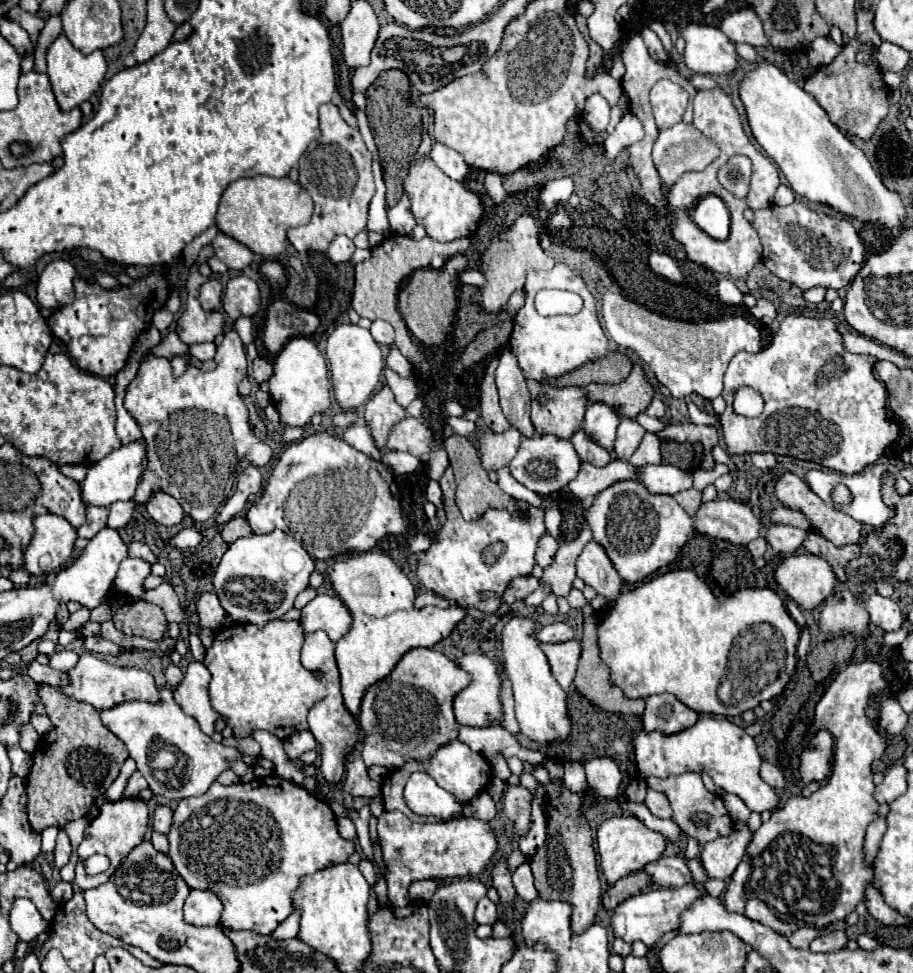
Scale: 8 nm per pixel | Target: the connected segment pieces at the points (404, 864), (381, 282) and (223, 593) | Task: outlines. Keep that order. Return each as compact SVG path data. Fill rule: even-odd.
M382 812L378 816L378 840L386 862L388 899L394 907L410 904L408 884L416 880L478 878L498 854L498 838L492 826L478 818L454 818L442 824L416 824L402 812Z
M388 236L380 246L372 248L372 256L366 262L356 264L356 286L354 286L354 296L352 296L352 308L362 316L362 318L370 318L370 320L386 320L392 324L394 332L396 332L396 340L394 346L422 372L428 374L430 366L428 364L420 364L422 362L422 354L420 350L414 346L414 340L398 312L398 292L402 288L404 278L408 278L412 272L428 268L430 260L434 254L440 254L440 242L434 242L432 238L422 238L422 240L412 240L408 236Z
M274 530L270 534L238 538L234 544L230 544L214 570L212 584L222 608L236 622L264 626L266 622L284 616L292 608L294 598L308 586L312 572L314 562L308 552L282 530Z

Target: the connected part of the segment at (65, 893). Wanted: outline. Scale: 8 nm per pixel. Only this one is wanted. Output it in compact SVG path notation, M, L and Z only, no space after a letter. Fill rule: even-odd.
M58 882L56 884L56 888L50 892L52 894L52 900L56 902L56 904L60 904L62 900L70 900L72 898L72 884L68 884L68 882Z

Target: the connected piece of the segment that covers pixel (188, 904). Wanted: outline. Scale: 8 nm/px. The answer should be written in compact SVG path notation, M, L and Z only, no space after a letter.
M192 890L184 902L184 920L194 926L218 926L222 902L208 890Z

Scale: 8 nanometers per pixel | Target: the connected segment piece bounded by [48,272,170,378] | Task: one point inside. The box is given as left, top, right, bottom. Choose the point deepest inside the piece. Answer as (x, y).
(99, 328)

